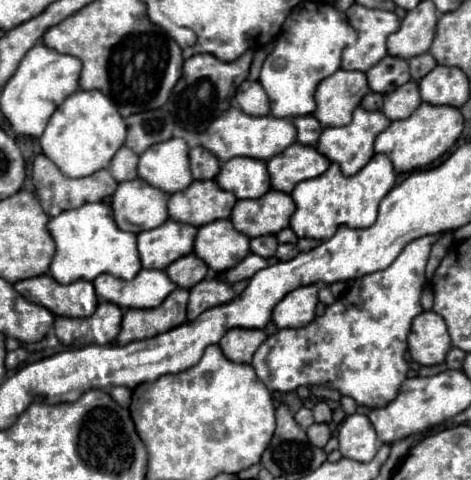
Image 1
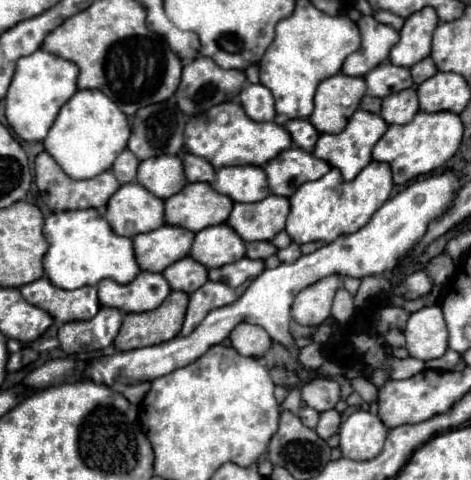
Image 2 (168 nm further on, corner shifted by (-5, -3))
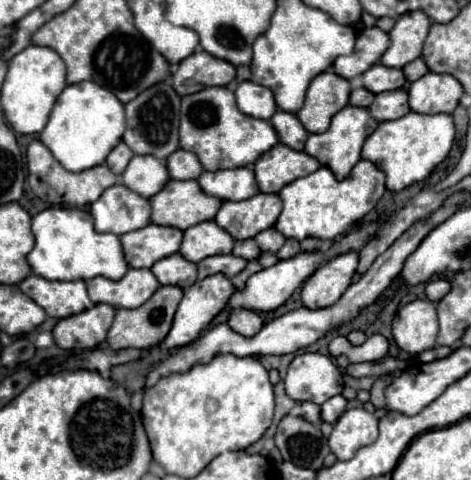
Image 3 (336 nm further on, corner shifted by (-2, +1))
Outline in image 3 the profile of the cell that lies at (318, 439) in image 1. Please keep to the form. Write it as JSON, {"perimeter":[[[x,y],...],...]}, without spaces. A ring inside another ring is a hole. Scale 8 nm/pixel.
{"perimeter":[[[335,395],[321,405],[321,419],[327,423],[335,423],[339,415],[345,411],[345,407],[347,407],[347,399],[343,395]]]}

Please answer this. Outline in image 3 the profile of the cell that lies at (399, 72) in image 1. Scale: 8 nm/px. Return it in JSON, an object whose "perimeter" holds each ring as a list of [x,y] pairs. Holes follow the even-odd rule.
{"perimeter":[[[375,63],[369,71],[361,75],[361,83],[371,93],[383,93],[383,91],[401,89],[405,85],[405,75],[401,69],[391,69],[383,67],[381,63]]]}

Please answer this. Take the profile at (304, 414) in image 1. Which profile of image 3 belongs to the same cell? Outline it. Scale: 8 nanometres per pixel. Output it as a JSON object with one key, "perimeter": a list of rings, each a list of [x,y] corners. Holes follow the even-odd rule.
{"perimeter":[[[311,401],[301,403],[301,417],[307,419],[309,423],[319,425],[321,423],[321,407],[317,403],[311,403]]]}

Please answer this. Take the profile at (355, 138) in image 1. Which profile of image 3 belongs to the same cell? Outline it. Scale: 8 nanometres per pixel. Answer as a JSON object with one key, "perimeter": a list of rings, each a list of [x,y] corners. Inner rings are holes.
{"perimeter":[[[347,105],[343,107],[333,119],[331,119],[331,125],[325,133],[319,133],[319,135],[309,135],[307,143],[305,143],[305,153],[315,157],[321,165],[329,167],[335,175],[335,179],[345,179],[351,171],[351,167],[361,159],[361,147],[363,147],[363,141],[367,139],[367,135],[371,135],[371,131],[375,131],[379,123],[369,115],[367,109],[363,107],[353,107],[353,105]]]}

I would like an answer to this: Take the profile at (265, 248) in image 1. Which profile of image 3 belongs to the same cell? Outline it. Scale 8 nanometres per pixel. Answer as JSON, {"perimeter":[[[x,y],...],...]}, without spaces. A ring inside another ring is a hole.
{"perimeter":[[[245,239],[245,241],[235,241],[233,255],[243,257],[243,259],[257,259],[261,255],[255,239]]]}

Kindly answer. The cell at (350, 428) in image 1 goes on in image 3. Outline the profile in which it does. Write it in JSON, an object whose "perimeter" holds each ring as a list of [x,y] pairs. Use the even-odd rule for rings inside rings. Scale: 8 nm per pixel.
{"perimeter":[[[363,407],[361,409],[349,409],[333,425],[333,433],[329,435],[329,449],[339,461],[347,461],[347,459],[351,459],[355,455],[355,451],[359,447],[371,445],[377,439],[377,435],[379,435],[377,419],[371,413],[367,413]]]}

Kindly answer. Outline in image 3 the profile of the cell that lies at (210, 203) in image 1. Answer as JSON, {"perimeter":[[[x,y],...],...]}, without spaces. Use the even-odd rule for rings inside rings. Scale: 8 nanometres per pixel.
{"perimeter":[[[169,179],[167,185],[149,199],[149,203],[151,223],[179,227],[185,231],[187,227],[213,219],[221,201],[205,195],[197,181]]]}

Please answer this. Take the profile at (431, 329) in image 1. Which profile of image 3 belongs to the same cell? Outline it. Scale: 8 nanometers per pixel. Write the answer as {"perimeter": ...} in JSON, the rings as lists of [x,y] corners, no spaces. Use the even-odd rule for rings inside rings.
{"perimeter":[[[415,299],[399,307],[393,319],[393,341],[405,353],[419,355],[435,347],[435,335],[439,331],[435,305],[427,299]]]}

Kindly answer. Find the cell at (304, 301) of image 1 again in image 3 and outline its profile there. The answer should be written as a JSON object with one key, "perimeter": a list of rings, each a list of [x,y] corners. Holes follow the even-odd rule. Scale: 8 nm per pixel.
{"perimeter":[[[347,251],[323,263],[303,285],[301,291],[303,305],[319,309],[339,301],[343,291],[351,285],[357,265],[359,265],[359,251]]]}

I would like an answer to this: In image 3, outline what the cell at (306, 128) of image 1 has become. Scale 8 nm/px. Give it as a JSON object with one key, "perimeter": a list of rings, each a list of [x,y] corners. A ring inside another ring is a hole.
{"perimeter":[[[277,111],[277,113],[271,117],[271,125],[275,127],[281,143],[285,143],[287,147],[291,147],[291,149],[295,149],[295,151],[301,151],[301,149],[303,149],[303,143],[307,141],[307,135],[309,135],[309,133],[307,133],[305,127],[299,123],[299,119],[297,119],[295,113]]]}

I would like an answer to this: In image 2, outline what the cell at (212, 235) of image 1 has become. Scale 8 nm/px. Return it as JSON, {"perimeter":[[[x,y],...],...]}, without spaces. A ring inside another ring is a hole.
{"perimeter":[[[226,223],[206,227],[196,233],[190,257],[208,269],[236,263],[246,255],[246,243]]]}

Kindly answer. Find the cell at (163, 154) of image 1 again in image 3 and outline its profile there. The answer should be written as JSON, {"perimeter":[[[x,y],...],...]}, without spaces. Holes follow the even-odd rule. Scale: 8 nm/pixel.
{"perimeter":[[[135,155],[121,173],[121,183],[145,199],[155,195],[155,191],[159,191],[167,181],[167,167],[163,167],[163,161],[153,155]]]}

